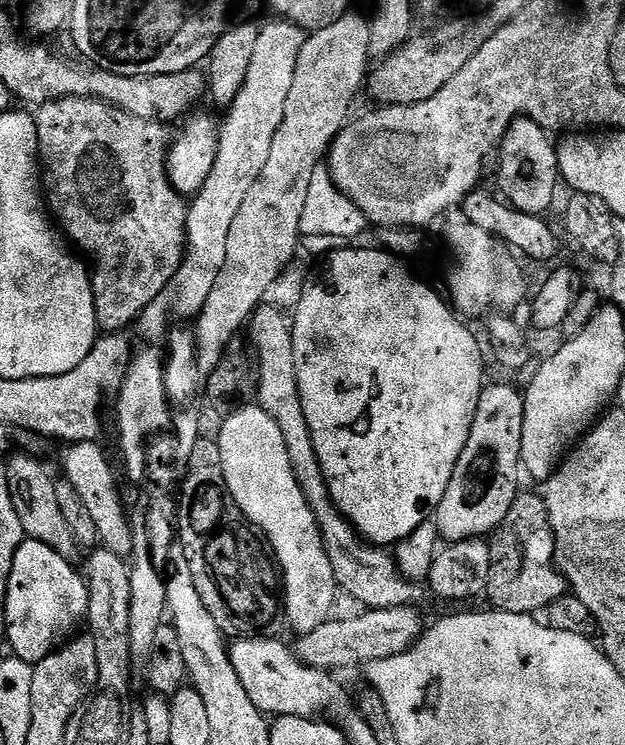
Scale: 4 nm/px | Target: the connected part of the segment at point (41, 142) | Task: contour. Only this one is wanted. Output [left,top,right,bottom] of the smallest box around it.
[34,96,189,334]

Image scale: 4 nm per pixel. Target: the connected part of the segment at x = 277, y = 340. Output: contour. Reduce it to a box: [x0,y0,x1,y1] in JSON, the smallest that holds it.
[250,303,424,610]

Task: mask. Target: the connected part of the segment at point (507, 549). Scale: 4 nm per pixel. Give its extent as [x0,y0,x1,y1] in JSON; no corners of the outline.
[486,491,570,614]

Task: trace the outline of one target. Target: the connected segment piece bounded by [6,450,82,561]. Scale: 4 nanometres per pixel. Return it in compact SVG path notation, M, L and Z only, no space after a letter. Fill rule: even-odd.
M23 450L13 451L13 456L6 460L6 482L10 486L10 494L14 502L14 514L18 514L18 522L22 522L22 530L25 537L29 540L37 540L46 546L50 546L52 550L58 554L62 554L62 558L70 561L77 559L76 555L82 552L81 545L77 544L74 534L70 534L70 526L66 523L66 517L62 515L62 510L58 506L58 494L56 493L55 475L48 473L48 468L43 463L43 459L37 458Z

